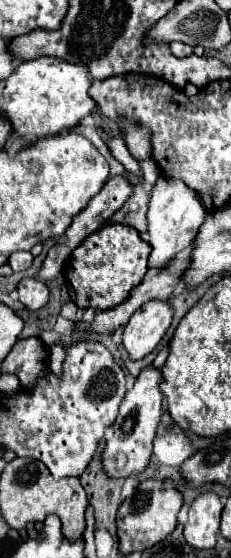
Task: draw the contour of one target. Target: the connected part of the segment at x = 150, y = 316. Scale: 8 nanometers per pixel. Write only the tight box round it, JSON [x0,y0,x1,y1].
[123,302,173,360]

